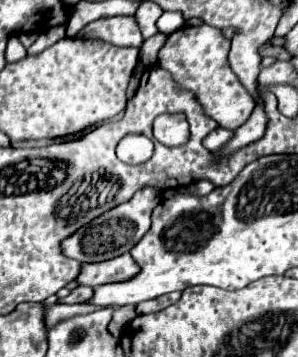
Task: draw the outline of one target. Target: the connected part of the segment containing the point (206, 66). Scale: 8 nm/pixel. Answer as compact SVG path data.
M207 24L197 28L185 26L169 34L165 46L159 50L157 64L173 76L177 86L195 94L197 102L203 106L203 112L209 118L213 118L221 128L235 130L251 116L255 102L229 68L227 54L229 54L229 40L221 36L221 30Z

